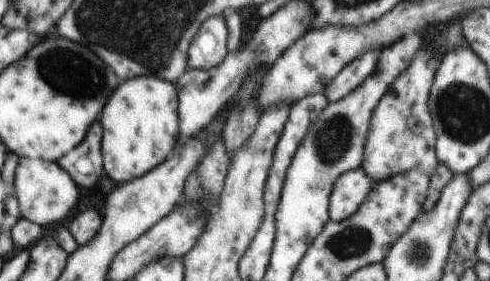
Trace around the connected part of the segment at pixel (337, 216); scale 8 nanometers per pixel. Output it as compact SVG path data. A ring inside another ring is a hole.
M361 168L339 176L329 196L330 221L339 223L355 214L373 186L373 182Z

